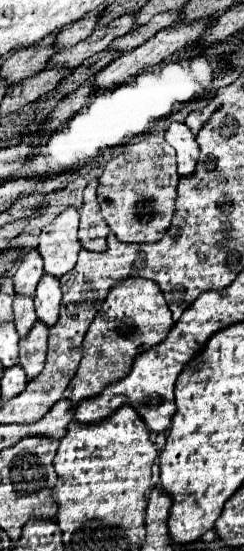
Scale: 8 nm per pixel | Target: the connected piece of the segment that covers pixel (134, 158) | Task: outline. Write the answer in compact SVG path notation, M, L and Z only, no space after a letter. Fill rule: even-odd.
M162 134L146 136L134 146L126 146L124 154L118 154L104 166L104 174L98 180L98 202L102 218L110 226L112 234L120 242L152 244L160 242L170 228L176 210L176 186L178 186L174 148Z

